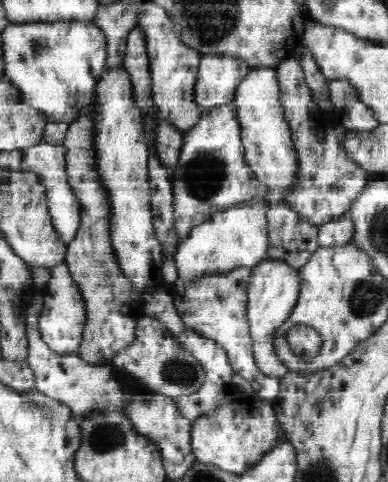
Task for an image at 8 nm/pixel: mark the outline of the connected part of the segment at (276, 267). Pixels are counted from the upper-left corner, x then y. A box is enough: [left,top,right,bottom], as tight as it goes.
[247,259,299,379]

